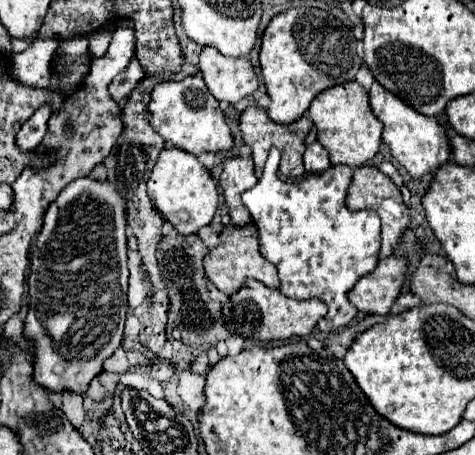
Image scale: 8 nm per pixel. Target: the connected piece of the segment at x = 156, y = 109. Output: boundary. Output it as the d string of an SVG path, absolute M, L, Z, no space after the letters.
M188 76L180 82L160 82L152 92L148 106L148 118L152 128L170 144L186 150L194 156L204 152L226 152L234 148L234 136L226 124L224 112L216 98L208 94L208 88L200 76Z

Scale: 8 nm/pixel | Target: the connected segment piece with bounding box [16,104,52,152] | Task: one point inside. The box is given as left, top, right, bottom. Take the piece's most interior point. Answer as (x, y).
(33, 130)

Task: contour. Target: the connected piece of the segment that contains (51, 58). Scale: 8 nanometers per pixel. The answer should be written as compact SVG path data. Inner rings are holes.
M36 38L30 48L20 54L12 54L10 58L10 72L20 80L20 84L52 90L52 66L58 56L60 42L48 38Z

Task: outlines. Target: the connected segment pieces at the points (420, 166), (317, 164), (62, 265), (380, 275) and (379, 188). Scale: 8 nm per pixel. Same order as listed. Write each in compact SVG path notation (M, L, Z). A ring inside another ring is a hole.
M372 84L370 88L370 108L384 124L382 138L390 146L392 156L398 164L402 164L412 178L420 178L424 174L434 174L440 164L448 162L452 158L452 148L448 144L446 128L438 118L428 118L408 104L400 102L400 98L388 90L384 90L380 84Z
M314 142L306 148L306 154L304 154L304 166L308 172L324 172L330 168L330 160L328 160L328 150Z
M90 176L76 178L46 208L44 224L30 254L30 310L24 322L24 338L34 344L32 378L42 388L84 394L90 380L102 374L104 360L122 344L128 310L126 252L124 198L106 180L100 182ZM68 316L72 318L72 326L54 344L44 318L56 320Z
M388 256L378 262L378 268L360 278L350 292L350 302L364 314L388 314L406 280L408 260Z
M362 166L354 170L352 176L352 186L348 190L346 196L346 206L348 210L376 210L382 218L382 248L380 248L380 258L386 258L388 254L394 252L396 244L400 242L402 234L408 230L410 226L410 212L402 200L400 190L396 188L394 182L390 182L390 178L386 174L382 174L378 168L374 166Z

